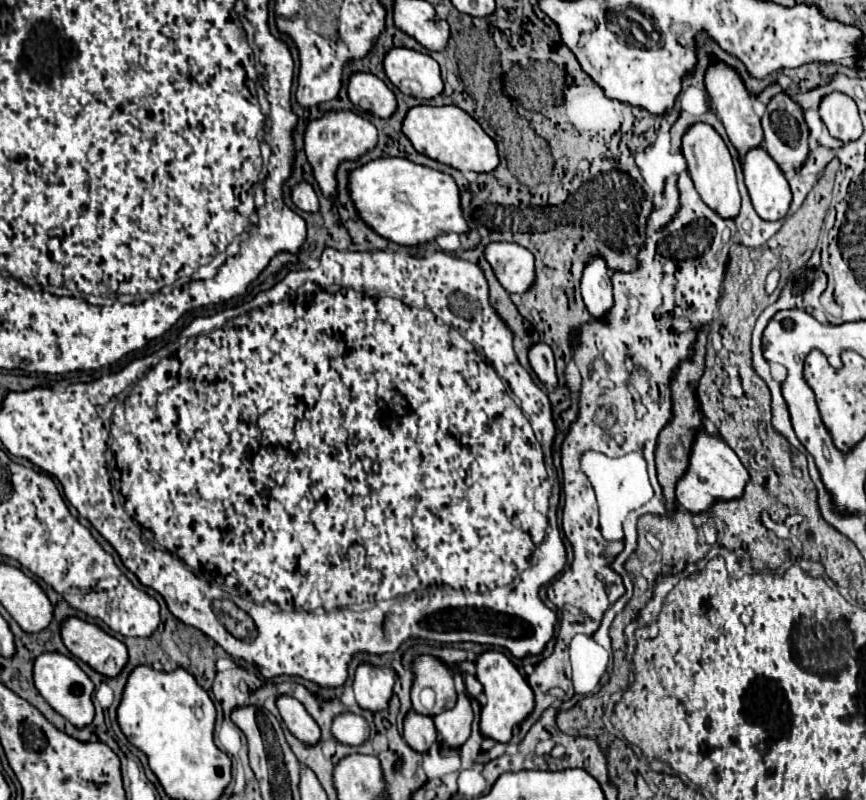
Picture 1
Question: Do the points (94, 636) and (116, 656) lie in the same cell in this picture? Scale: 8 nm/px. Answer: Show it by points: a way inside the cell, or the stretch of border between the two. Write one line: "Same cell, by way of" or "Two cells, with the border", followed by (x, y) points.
Same cell, by way of (110, 642)

